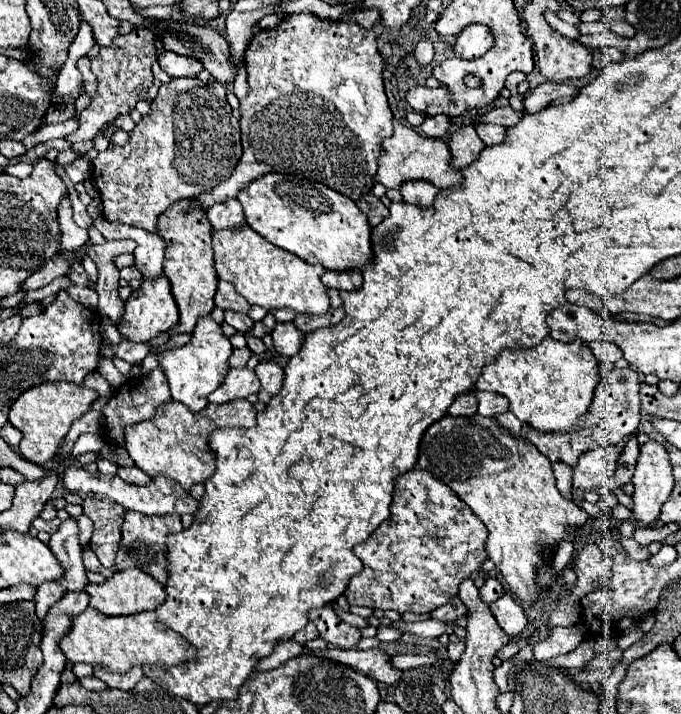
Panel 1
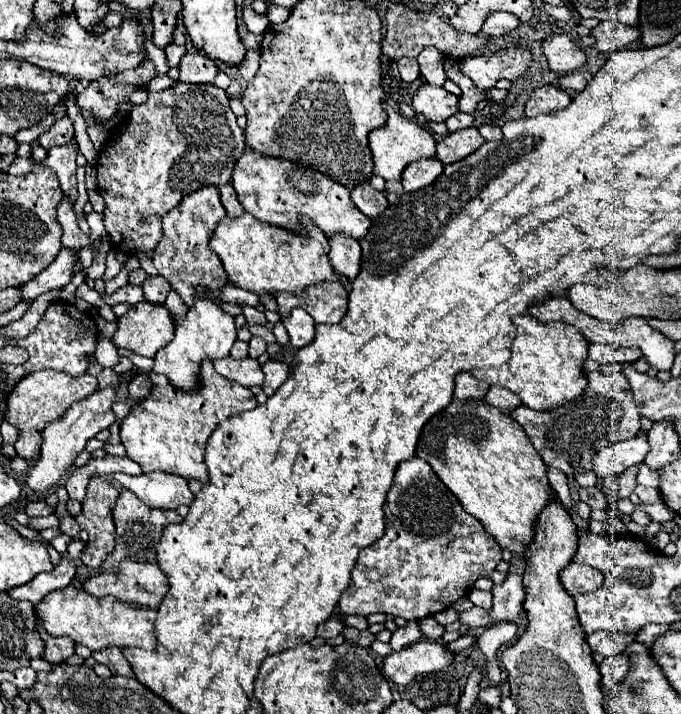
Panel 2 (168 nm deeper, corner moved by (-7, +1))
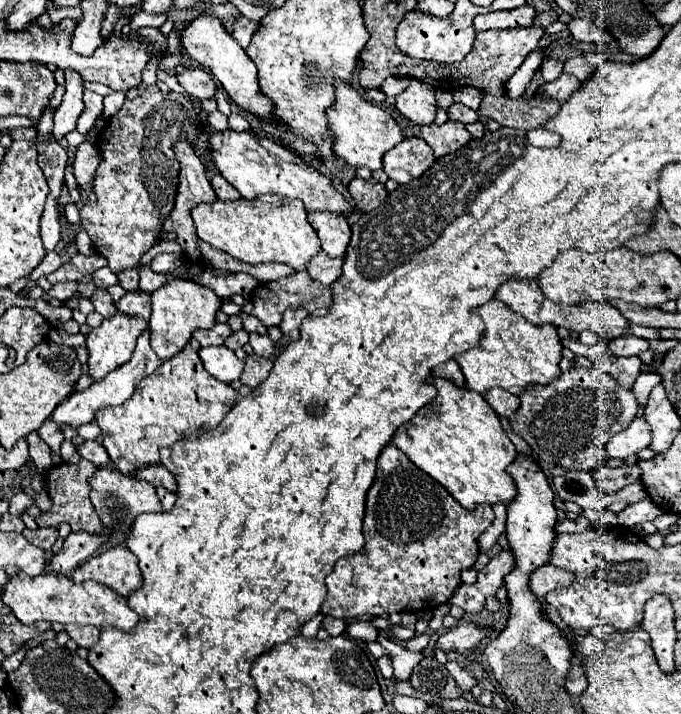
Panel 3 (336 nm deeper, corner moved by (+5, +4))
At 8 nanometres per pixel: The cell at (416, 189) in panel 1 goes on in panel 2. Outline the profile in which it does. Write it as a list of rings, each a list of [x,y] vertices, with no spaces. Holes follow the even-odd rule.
[[[422,159],[422,161],[410,163],[402,175],[402,187],[408,193],[424,189],[432,181],[436,181],[436,177],[442,173],[442,169],[444,169],[444,165],[436,159]]]

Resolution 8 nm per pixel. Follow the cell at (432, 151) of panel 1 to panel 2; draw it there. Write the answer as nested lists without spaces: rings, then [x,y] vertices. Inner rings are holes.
[[[386,107],[388,113],[388,121],[386,127],[382,129],[374,129],[368,135],[370,141],[370,149],[374,155],[374,175],[384,177],[386,181],[400,181],[404,169],[412,163],[412,161],[420,161],[420,159],[436,159],[436,141],[432,137],[430,131],[418,127],[414,121],[408,121],[406,117],[402,117],[400,113],[396,113],[394,109]]]

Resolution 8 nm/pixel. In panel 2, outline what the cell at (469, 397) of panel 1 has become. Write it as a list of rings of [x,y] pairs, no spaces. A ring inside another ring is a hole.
[[[460,373],[456,377],[456,387],[454,387],[454,397],[460,401],[482,401],[484,395],[488,393],[490,385],[486,381],[478,381],[470,373]]]

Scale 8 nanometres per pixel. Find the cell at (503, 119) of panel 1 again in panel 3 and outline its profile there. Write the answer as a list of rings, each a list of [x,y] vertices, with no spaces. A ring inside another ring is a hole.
[[[560,74],[554,82],[544,84],[540,90],[544,90],[544,94],[550,98],[566,102],[572,92],[580,90],[580,86],[582,86],[582,82],[578,78],[572,78],[572,74]]]

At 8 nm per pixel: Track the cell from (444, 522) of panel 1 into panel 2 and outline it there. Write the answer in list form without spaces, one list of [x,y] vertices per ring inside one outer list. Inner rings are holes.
[[[420,457],[400,463],[394,475],[392,489],[384,503],[386,533],[376,543],[360,551],[358,563],[352,569],[352,583],[340,597],[338,605],[344,615],[370,615],[386,613],[394,617],[404,617],[406,621],[418,621],[430,617],[438,611],[448,609],[456,599],[468,595],[470,585],[478,577],[488,577],[496,565],[502,561],[502,549],[492,539],[476,517],[468,515],[452,491],[438,479],[428,463]]]

